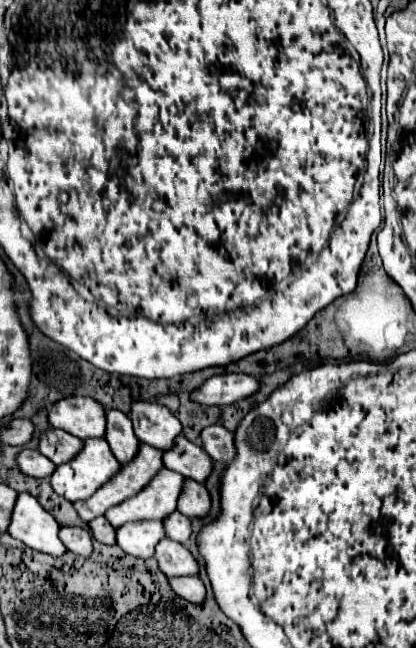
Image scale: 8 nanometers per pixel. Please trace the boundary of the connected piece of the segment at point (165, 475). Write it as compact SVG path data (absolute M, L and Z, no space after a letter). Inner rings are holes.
M164 468L160 474L152 476L140 494L126 498L120 502L120 506L112 506L112 510L108 510L104 516L114 528L132 520L162 520L176 508L176 498L182 490L182 482L184 478L178 472Z

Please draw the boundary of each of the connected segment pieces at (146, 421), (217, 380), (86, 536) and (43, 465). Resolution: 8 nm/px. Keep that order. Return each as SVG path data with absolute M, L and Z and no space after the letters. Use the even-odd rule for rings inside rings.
M134 400L130 408L130 418L136 430L136 438L158 450L168 450L174 438L182 432L178 418L162 404L152 404L146 400Z
M220 374L192 390L190 400L200 406L228 406L252 396L256 390L258 382L248 374Z
M62 528L60 540L74 554L90 556L92 552L92 534L86 528Z
M22 450L16 456L16 464L18 464L20 472L24 472L26 476L32 476L32 478L48 478L56 468L46 456L38 454L38 450Z

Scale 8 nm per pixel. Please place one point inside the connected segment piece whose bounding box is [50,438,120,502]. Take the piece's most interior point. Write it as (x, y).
(77, 480)

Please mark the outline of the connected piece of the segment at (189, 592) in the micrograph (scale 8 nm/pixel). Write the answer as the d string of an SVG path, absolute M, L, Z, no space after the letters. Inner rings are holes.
M180 576L180 578L168 578L172 590L182 596L184 600L190 600L190 602L202 602L204 596L206 596L206 590L204 590L204 584L200 582L200 578L192 578L192 576Z

